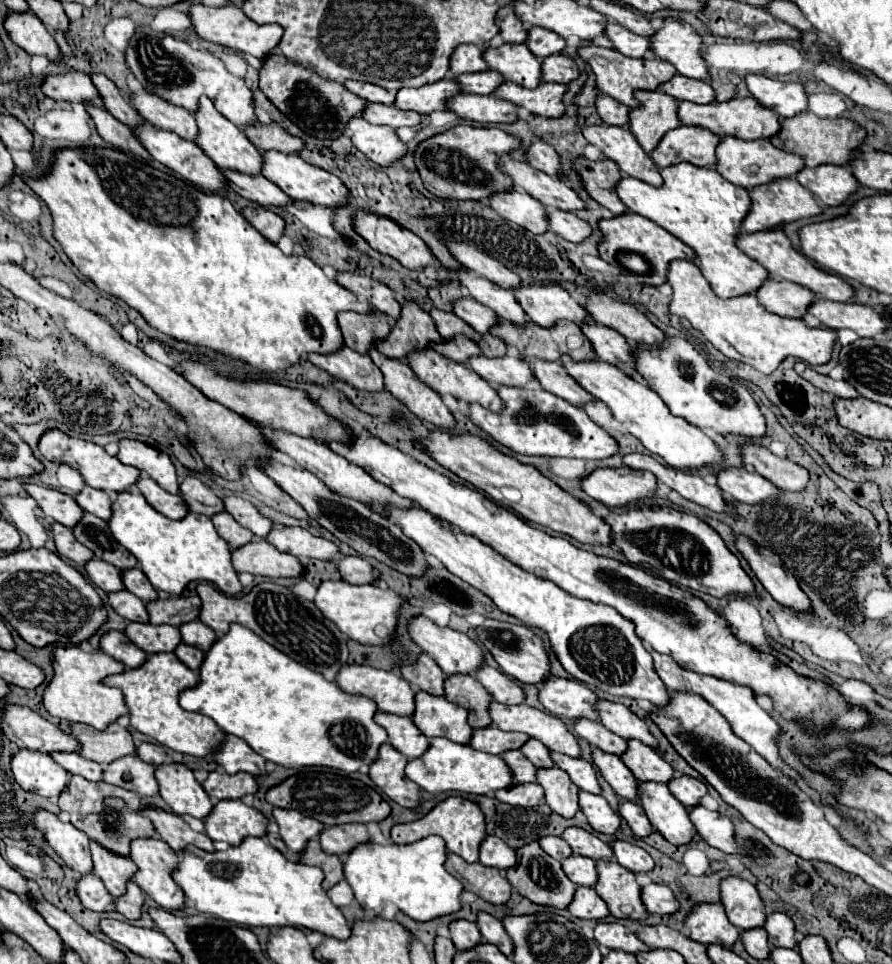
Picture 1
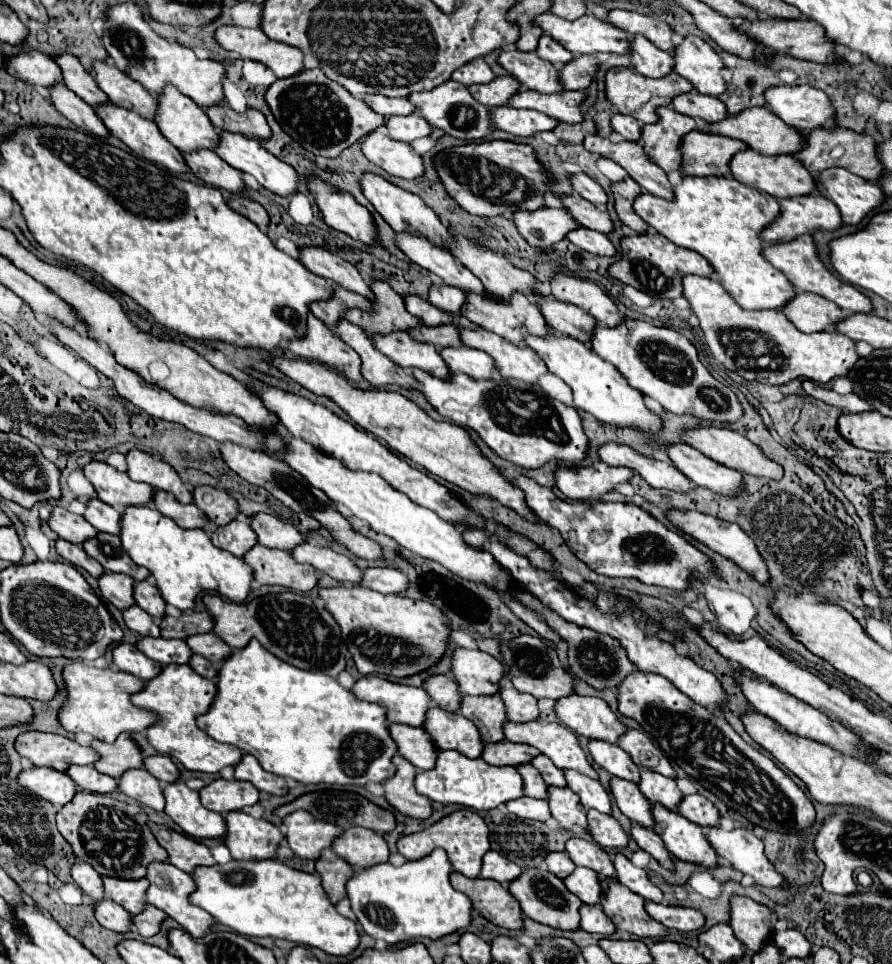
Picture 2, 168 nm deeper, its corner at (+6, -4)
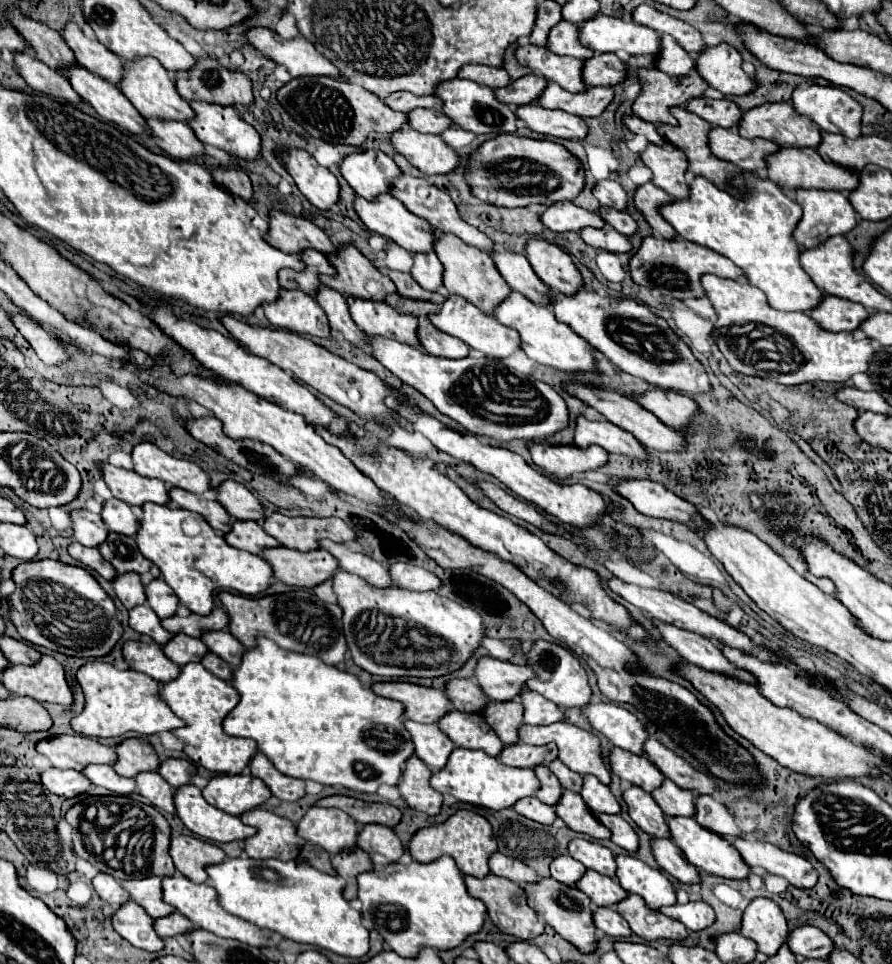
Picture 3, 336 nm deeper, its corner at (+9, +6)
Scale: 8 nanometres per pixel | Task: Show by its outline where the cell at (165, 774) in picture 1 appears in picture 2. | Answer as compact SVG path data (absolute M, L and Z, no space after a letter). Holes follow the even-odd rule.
M182 779L164 785L166 807L164 813L182 827L182 831L194 839L222 837L226 833L224 817L208 811L198 797L198 791L186 787Z

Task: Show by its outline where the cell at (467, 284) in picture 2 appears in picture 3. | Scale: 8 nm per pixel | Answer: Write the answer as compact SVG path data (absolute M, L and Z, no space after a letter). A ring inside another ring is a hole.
M381 193L375 199L365 199L361 195L355 195L353 209L371 233L379 233L379 235L395 241L409 253L433 251L433 239L435 239L433 229L429 227L429 223L425 223L425 219L417 219L417 215L413 215L397 197L393 197L389 193Z

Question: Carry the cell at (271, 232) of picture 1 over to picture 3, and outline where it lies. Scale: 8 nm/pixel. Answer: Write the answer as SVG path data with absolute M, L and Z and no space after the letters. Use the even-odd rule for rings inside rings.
M213 169L211 173L219 187L227 189L233 195L239 195L245 201L251 199L253 189L251 189L251 181L245 171L241 171L241 169Z

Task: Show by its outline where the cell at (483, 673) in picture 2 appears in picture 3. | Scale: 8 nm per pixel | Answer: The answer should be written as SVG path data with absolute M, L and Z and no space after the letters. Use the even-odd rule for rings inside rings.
M483 657L475 669L475 679L491 701L515 699L517 695L521 695L523 685L535 677L535 671L531 671L529 667L513 665L493 657Z

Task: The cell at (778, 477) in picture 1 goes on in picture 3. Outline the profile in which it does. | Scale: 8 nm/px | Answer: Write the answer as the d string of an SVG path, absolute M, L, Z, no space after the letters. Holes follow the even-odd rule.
M653 389L645 391L641 395L633 395L633 399L647 411L651 411L659 421L663 421L669 427L683 429L691 423L691 419L697 415L697 403L691 397L685 397L677 391L663 391Z

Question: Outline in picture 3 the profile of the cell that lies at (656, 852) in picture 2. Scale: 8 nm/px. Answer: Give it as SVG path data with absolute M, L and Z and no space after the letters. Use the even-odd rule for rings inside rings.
M651 839L651 845L653 845L655 859L665 873L675 877L683 885L699 885L701 883L697 867L693 867L685 859L685 853L671 839Z

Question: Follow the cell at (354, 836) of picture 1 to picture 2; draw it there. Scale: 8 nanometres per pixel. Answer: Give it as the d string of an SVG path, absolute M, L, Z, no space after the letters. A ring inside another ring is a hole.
M364 827L346 829L340 837L334 839L332 851L356 869L364 869L364 865L376 865L380 861L388 861L388 853L390 853L380 833Z

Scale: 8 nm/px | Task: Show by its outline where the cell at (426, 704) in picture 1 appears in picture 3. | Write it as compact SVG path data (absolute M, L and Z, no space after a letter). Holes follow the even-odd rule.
M451 711L451 715L445 715L445 719L441 719L437 725L457 747L483 749L491 757L499 757L505 747L481 715Z

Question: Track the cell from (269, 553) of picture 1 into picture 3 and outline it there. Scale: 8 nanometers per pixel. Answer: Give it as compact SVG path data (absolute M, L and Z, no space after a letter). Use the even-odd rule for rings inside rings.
M275 547L265 551L263 557L271 563L275 579L291 587L317 587L329 581L339 569L337 559L325 549L301 553L287 547Z

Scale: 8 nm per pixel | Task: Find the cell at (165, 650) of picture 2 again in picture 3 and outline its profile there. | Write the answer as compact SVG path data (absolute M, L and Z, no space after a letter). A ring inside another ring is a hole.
M175 635L175 639L169 641L163 647L163 651L177 665L187 665L191 661L201 661L203 655L209 653L209 647L201 639L193 639L187 635Z

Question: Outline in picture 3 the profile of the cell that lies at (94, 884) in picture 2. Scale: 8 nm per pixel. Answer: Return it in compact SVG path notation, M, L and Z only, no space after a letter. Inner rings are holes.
M99 873L99 875L93 879L93 887L95 887L97 895L99 895L103 901L111 903L113 907L121 907L121 905L125 905L125 903L131 901L131 895L123 889L121 881L113 879L111 875Z

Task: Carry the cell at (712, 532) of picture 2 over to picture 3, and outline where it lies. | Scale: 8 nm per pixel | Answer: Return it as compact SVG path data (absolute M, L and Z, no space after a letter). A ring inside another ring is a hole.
M623 479L613 487L621 497L629 499L631 505L649 517L663 517L663 519L673 519L679 521L693 531L699 529L701 517L693 515L689 519L689 509L695 509L691 503L685 499L673 495L669 489L661 487L655 481L645 481L645 479Z

